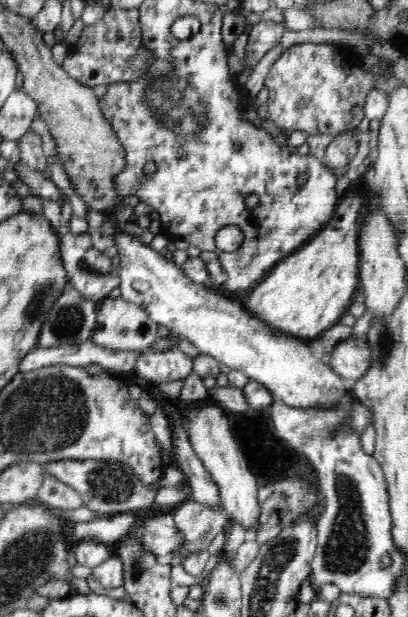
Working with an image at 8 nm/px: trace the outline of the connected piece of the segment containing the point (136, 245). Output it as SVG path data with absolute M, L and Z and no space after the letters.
M124 232L115 236L115 245L120 258L121 298L132 304L141 305L148 318L158 325L167 326L170 332L184 340L192 342L202 354L208 354L218 362L223 362L231 369L239 370L251 380L262 383L273 396L274 401L284 401L284 404L296 408L333 407L347 400L350 384L339 377L332 368L312 354L309 343L298 338L275 332L274 328L252 316L246 308L227 297L216 294L212 287L195 283L183 273L181 267L173 260L167 259L164 252L158 252L149 244L142 244L139 240Z

